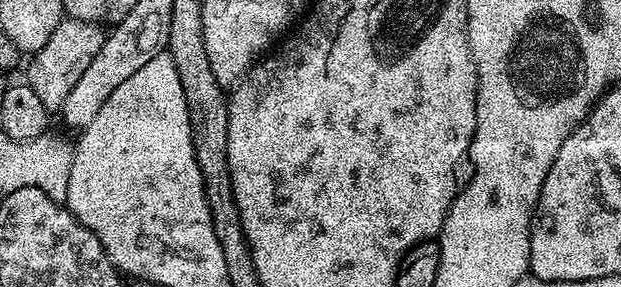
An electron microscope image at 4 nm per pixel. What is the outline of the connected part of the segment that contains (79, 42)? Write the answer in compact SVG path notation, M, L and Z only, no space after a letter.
M66 17L56 31L52 31L52 36L40 51L36 51L29 58L30 66L26 69L25 84L36 91L36 96L44 107L51 111L61 110L64 99L72 92L72 87L80 80L80 75L84 75L84 70L100 55L100 47L104 47L106 42L107 30L103 26L76 19L75 17Z

